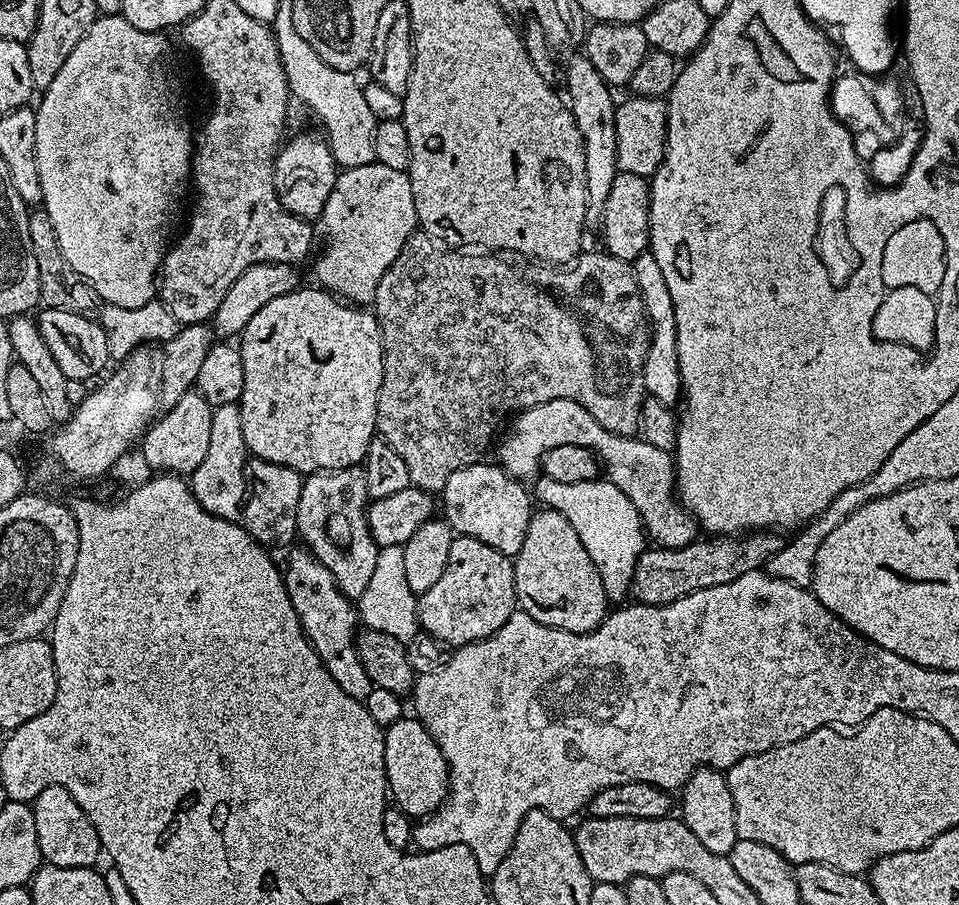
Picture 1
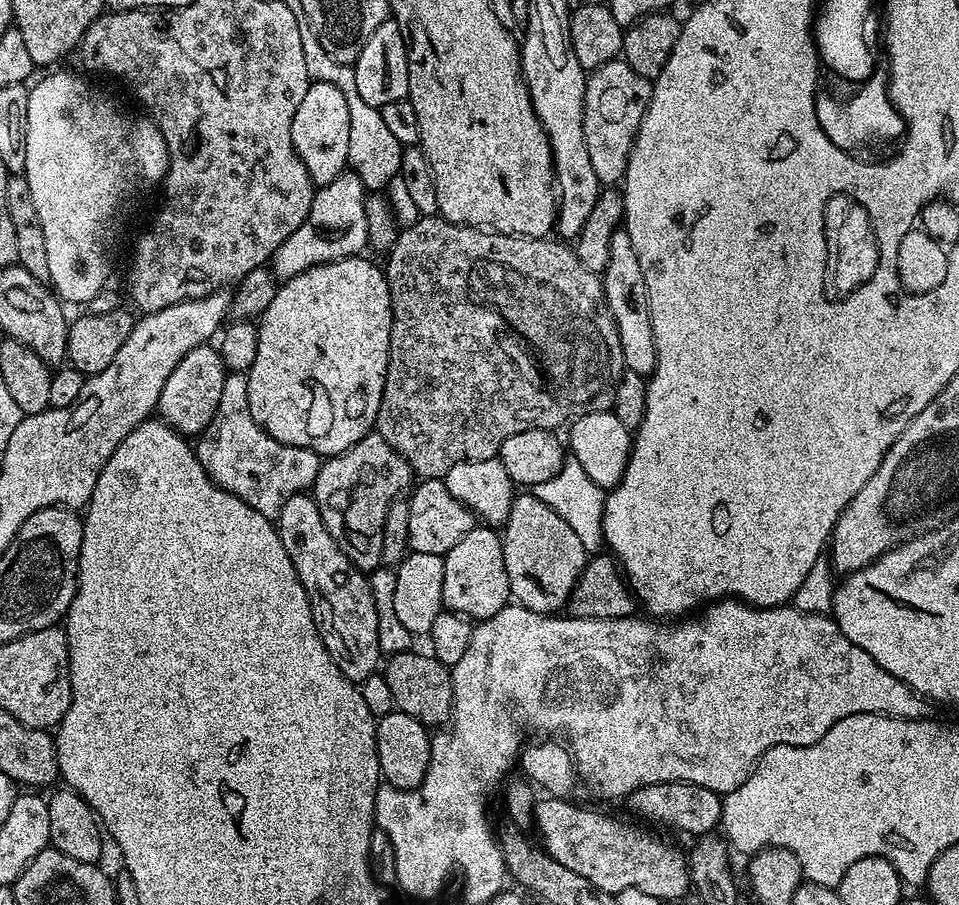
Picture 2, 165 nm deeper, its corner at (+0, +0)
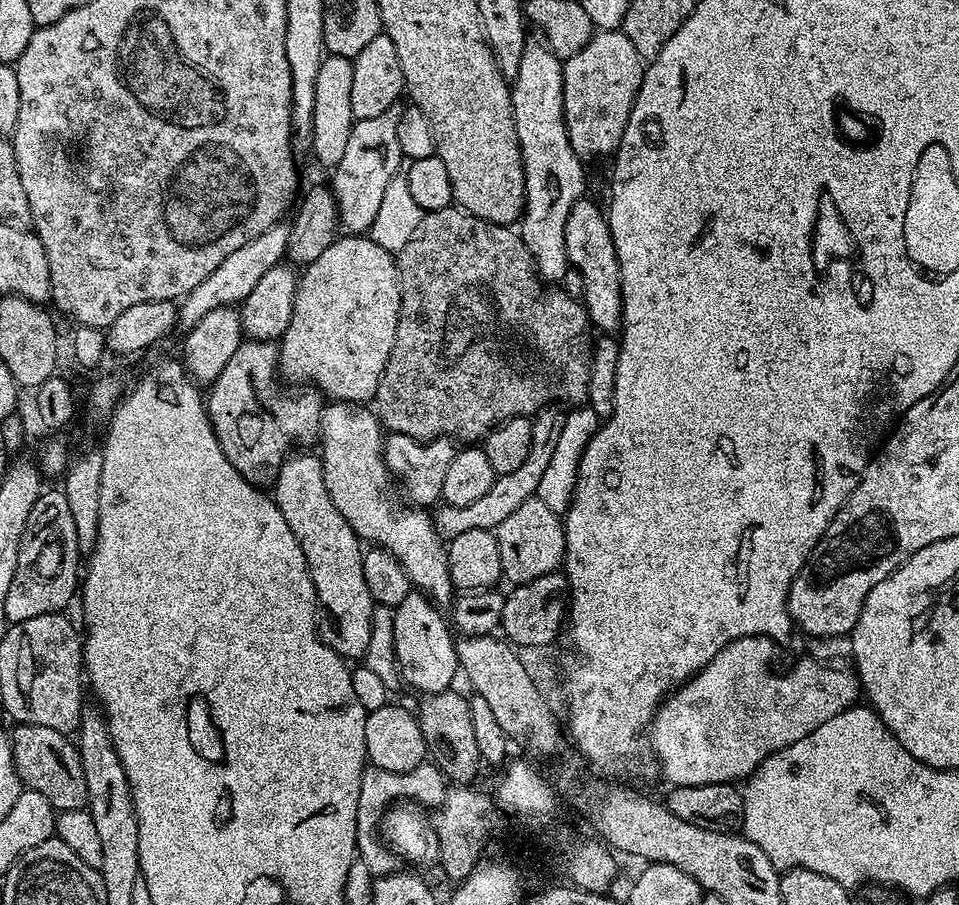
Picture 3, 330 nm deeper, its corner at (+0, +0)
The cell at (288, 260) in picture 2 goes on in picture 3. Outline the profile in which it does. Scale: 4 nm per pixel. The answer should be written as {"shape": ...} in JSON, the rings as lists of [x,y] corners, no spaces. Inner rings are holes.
{"shape":[[[399,103],[382,110],[375,118],[355,121],[350,130],[350,142],[346,142],[346,154],[331,173],[330,187],[336,199],[338,224],[345,233],[364,234],[371,229],[374,217],[378,215],[378,205],[386,186],[393,175],[402,168],[402,157],[398,146],[398,118],[402,111]]]}

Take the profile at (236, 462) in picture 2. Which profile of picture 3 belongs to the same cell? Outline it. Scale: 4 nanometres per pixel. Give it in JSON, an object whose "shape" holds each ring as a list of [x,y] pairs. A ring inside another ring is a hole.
{"shape":[[[245,339],[206,392],[208,417],[222,454],[246,482],[257,486],[275,485],[276,475],[293,449],[315,445],[320,439],[320,413],[325,406],[321,393],[308,386],[305,392],[287,396],[280,389],[279,363],[280,353],[273,341]]]}

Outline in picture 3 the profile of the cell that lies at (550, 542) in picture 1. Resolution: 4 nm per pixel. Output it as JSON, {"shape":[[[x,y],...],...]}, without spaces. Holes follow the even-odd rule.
{"shape":[[[535,498],[522,502],[522,506],[518,506],[518,510],[514,510],[514,514],[508,515],[494,531],[496,533],[496,541],[498,542],[498,558],[502,558],[502,576],[505,581],[509,580],[509,585],[525,584],[534,578],[542,578],[546,574],[557,571],[564,563],[564,525],[558,513],[550,510],[550,506],[546,506],[546,502]]]}

